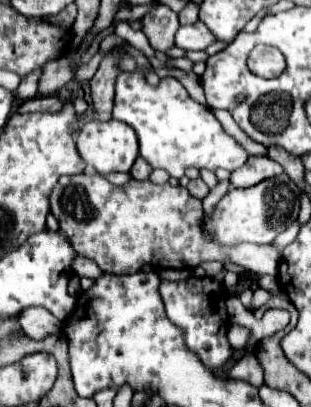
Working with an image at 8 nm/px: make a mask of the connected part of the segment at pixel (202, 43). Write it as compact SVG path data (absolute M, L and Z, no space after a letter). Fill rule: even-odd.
M202 21L194 25L184 25L176 33L176 45L188 51L204 51L214 41L214 35L210 35L210 29Z

